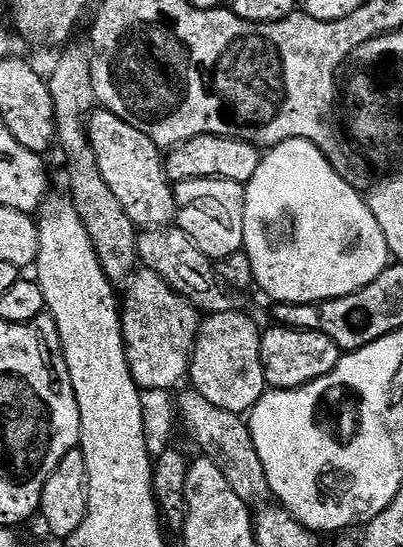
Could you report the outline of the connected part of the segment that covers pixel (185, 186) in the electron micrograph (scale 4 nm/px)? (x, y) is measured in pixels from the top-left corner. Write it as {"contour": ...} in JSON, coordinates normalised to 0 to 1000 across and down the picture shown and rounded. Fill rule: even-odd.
{"contour":[[[484,325],[469,333],[439,333],[434,411],[471,431],[471,439],[514,472],[538,473],[571,468],[605,453],[605,340],[558,325]]]}

